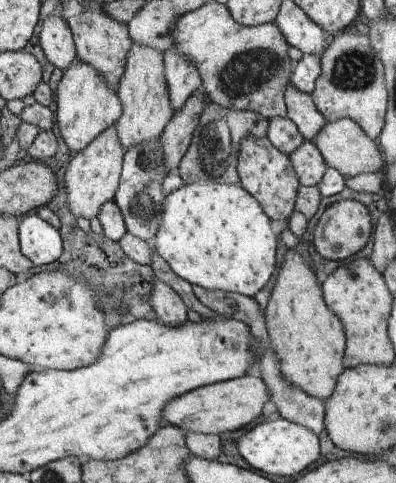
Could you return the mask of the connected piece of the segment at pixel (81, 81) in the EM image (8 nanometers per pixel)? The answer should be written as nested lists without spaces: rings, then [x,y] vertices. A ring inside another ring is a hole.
[[[78,58],[72,66],[63,70],[56,100],[58,108],[56,108],[55,121],[72,155],[86,149],[104,130],[115,125],[123,116],[123,102],[119,98],[117,90],[107,83],[103,74],[94,66],[82,62]]]

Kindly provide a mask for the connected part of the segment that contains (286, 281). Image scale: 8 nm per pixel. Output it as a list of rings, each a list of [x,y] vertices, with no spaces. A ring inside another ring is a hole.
[[[288,248],[284,254],[284,260],[280,262],[278,274],[275,274],[276,282],[267,300],[265,307],[265,322],[272,342],[272,348],[280,360],[280,370],[284,374],[284,378],[304,390],[306,394],[310,394],[320,400],[325,401],[330,398],[330,394],[336,386],[338,376],[343,371],[343,358],[346,346],[346,335],[343,324],[330,310],[330,306],[326,304],[323,296],[323,287],[318,285],[320,278],[314,270],[310,268],[309,258],[304,258],[296,248]]]

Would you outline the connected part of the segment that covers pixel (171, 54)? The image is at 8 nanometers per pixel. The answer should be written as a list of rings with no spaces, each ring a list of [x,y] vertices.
[[[168,49],[164,55],[171,102],[175,110],[178,110],[196,90],[202,88],[201,76],[198,68],[175,49]]]

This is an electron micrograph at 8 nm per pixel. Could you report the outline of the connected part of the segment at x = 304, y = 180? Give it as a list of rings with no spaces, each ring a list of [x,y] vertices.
[[[304,141],[289,159],[301,186],[317,186],[327,169],[322,154],[313,141]]]

